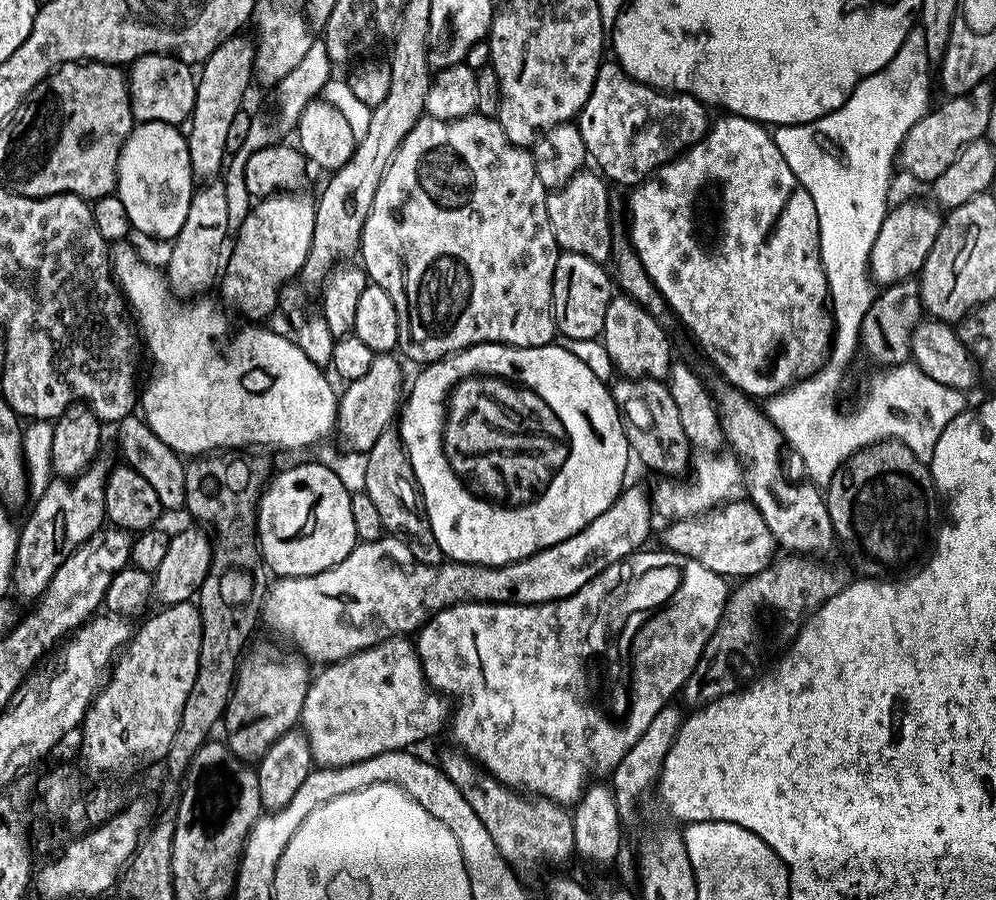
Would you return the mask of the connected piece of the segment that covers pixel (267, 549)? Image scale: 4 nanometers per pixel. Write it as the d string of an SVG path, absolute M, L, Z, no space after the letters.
M296 464L293 468L288 468L285 472L280 472L276 477L271 477L267 488L261 493L260 503L257 505L256 512L256 538L260 541L260 556L264 560L264 567L273 577L282 576L313 576L319 572L330 570L334 566L338 566L338 562L342 562L342 558L346 558L356 549L358 543L356 531L354 530L354 513L350 511L350 502L352 501L352 492L350 488L344 485L344 480L332 468L327 468L324 464Z

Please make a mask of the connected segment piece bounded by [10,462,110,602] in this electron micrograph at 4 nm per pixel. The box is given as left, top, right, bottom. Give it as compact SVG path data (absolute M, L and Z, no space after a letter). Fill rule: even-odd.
M93 462L71 483L67 479L53 479L46 490L39 493L36 505L25 524L21 523L16 537L16 553L12 567L13 593L17 592L24 600L35 601L43 596L50 578L100 528L105 527L104 487L108 481L109 465Z

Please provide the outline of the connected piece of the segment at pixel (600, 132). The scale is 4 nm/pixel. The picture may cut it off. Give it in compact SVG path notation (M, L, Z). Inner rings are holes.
M615 62L601 63L598 74L594 78L594 86L590 90L590 98L586 98L586 106L582 106L578 117L578 127L582 134L582 142L586 146L588 156L596 159L595 167L613 185L628 184L635 186L648 179L656 169L669 164L681 152L703 138L710 127L709 109L701 104L695 96L686 96L683 92L651 88L649 84L639 84L622 70Z

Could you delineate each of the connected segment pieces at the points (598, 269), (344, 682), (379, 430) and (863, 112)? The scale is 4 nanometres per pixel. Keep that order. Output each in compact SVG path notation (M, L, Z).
M561 251L554 266L552 313L556 319L557 333L561 337L565 336L565 341L592 340L595 336L597 339L604 331L606 306L610 306L613 295L614 280L604 264L594 262L582 254Z
M395 636L370 646L358 654L350 654L338 662L321 667L320 673L311 677L306 690L306 702L302 702L299 727L310 742L313 765L321 768L337 768L386 752L402 752L411 749L440 731L445 731L450 720L450 704L436 689L428 685L428 679L420 665L420 656L411 639Z
M376 354L362 378L354 378L343 385L344 392L342 388L336 405L335 431L335 435L340 436L342 447L349 448L352 452L367 454L374 442L378 442L378 438L382 438L382 434L389 431L391 424L388 423L397 419L402 407L402 397L406 392L403 366L405 367L395 355Z
M914 26L904 34L902 46L896 48L894 58L890 58L890 62L886 62L886 66L882 66L882 70L878 70L874 74L870 74L870 78L866 78L862 82L858 82L858 86L850 94L850 98L846 98L846 102L842 102L842 106L838 106L838 110L834 110L830 114L826 114L822 118L818 118L814 122L806 122L805 124L782 124L772 132L772 140L778 146L778 150L782 150L782 158L786 158L786 166L790 166L790 170L794 174L794 178L798 178L798 182L804 184L804 189L810 194L810 198L814 198L814 210L818 210L818 230L820 231L820 261L822 262L822 270L826 274L826 282L828 283L828 298L830 301L830 315L834 325L834 335L832 337L832 346L828 353L828 359L824 361L823 366L817 370L813 376L805 376L803 380L796 381L792 387L784 392L778 393L776 396L769 396L766 400L766 411L768 417L772 420L772 425L781 436L786 438L787 447L793 448L800 455L800 460L804 463L804 468L808 471L807 479L817 486L827 486L834 478L834 474L840 469L840 465L850 459L858 450L862 450L866 446L877 444L879 440L897 440L907 446L912 453L925 462L931 461L932 451L938 442L938 438L942 434L942 430L946 430L946 426L960 412L965 411L966 403L964 404L965 393L959 388L951 388L950 386L942 386L936 384L934 378L930 378L928 374L923 372L917 364L905 362L903 364L893 364L885 367L872 381L868 384L868 389L864 392L864 397L853 406L849 412L843 412L842 409L836 406L836 395L840 392L840 383L844 380L844 371L852 364L852 359L855 358L856 352L861 351L860 346L860 327L862 326L862 318L866 318L866 310L870 310L873 300L878 295L877 285L874 283L868 270L868 255L874 246L874 238L878 238L878 230L882 226L882 222L888 217L890 201L888 201L888 187L892 184L892 164L897 163L898 153L902 142L906 138L906 134L910 130L910 126L914 126L914 122L918 122L930 110L928 99L932 96L932 84L934 88L934 66L928 59L926 54L926 38L920 27Z

